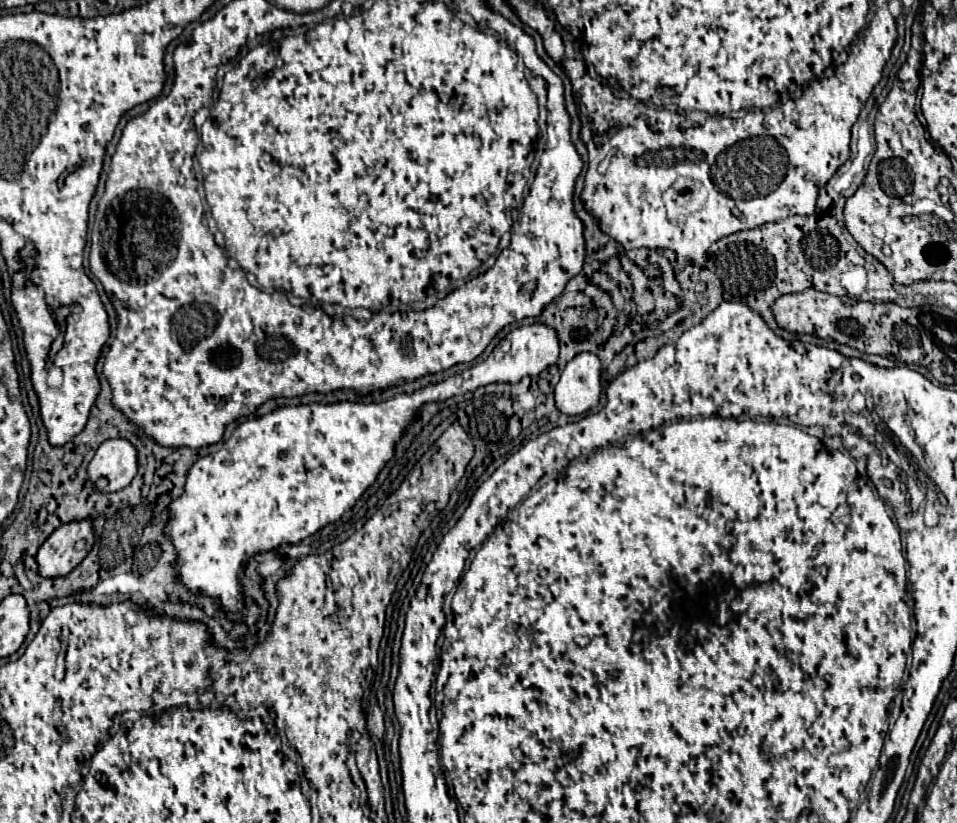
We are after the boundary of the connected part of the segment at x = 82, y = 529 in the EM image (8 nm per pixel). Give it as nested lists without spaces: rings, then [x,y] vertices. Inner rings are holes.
[[[92,518],[72,520],[56,528],[38,550],[36,562],[42,576],[58,578],[72,572],[94,546]]]

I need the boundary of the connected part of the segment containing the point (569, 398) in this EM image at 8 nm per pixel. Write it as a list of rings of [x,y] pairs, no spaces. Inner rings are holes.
[[[582,352],[576,354],[564,368],[560,382],[556,384],[554,396],[556,406],[564,414],[584,414],[598,406],[600,400],[600,372],[602,364],[596,354]]]

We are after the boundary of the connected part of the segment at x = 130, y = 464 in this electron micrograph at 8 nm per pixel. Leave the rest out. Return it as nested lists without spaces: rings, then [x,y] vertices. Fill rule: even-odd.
[[[124,438],[106,440],[88,466],[88,476],[96,490],[118,492],[138,474],[138,452]]]

